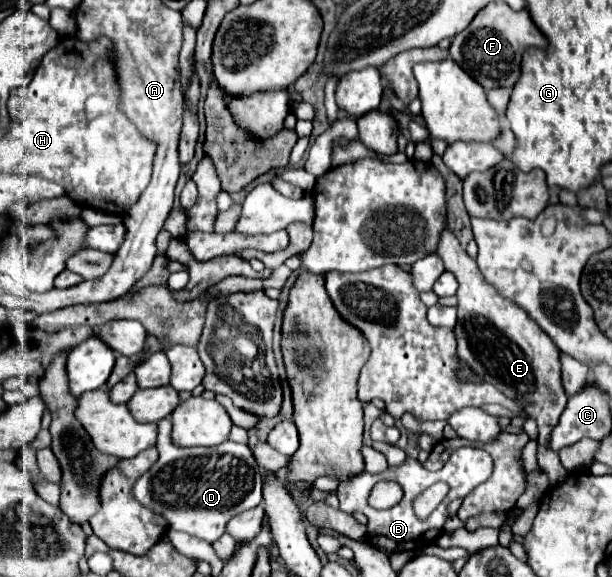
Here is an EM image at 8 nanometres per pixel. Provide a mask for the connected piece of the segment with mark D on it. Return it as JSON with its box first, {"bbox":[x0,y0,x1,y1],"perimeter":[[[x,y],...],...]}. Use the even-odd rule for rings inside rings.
{"bbox":[134,417,262,543],"perimeter":[[[168,417],[158,423],[156,449],[158,449],[160,457],[150,467],[150,471],[146,471],[136,481],[134,497],[142,505],[150,507],[154,513],[166,517],[170,529],[184,531],[188,535],[194,535],[198,539],[214,543],[226,531],[226,525],[234,515],[260,505],[260,501],[262,501],[260,467],[258,467],[258,463],[256,463],[256,459],[252,455],[252,449],[248,445],[224,441],[224,443],[220,443],[216,447],[174,447],[174,443],[170,439],[170,429],[172,429],[172,423],[170,423]]]}

